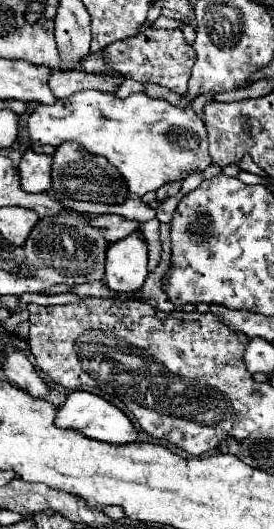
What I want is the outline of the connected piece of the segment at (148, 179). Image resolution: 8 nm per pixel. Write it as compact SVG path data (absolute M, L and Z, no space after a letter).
M83 90L67 98L57 98L55 104L51 106L35 102L35 108L27 118L27 132L29 138L41 146L43 144L59 146L63 142L77 142L89 154L107 158L109 164L113 164L119 170L119 174L125 178L129 192L135 196L143 196L151 190L157 190L167 182L183 180L187 178L187 174L195 170L205 170L211 164L211 156L207 152L207 130L203 120L193 112L193 108L187 104L173 106L167 100L147 96L145 92L119 98L115 92Z

